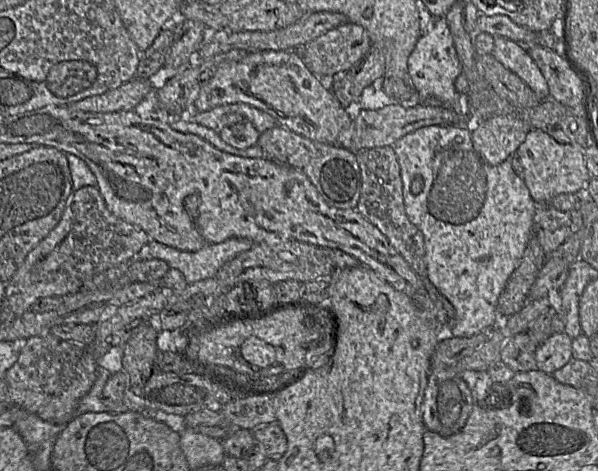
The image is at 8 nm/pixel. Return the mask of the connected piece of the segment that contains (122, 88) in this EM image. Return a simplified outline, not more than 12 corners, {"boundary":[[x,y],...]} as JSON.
{"boundary":[[134,77],[105,93],[71,103],[83,112],[133,110],[153,88]]}

